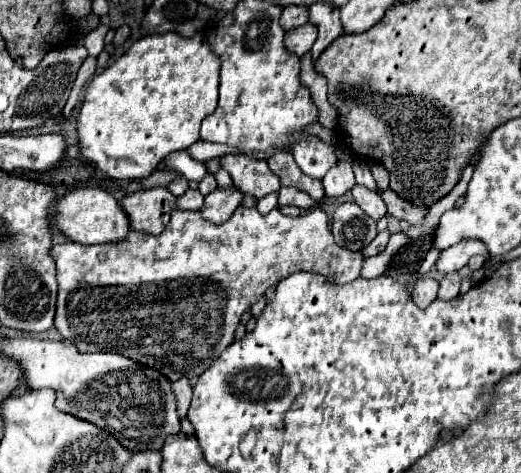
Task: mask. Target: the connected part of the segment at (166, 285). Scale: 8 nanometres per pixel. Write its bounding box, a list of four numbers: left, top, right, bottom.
[51,207,363,381]

